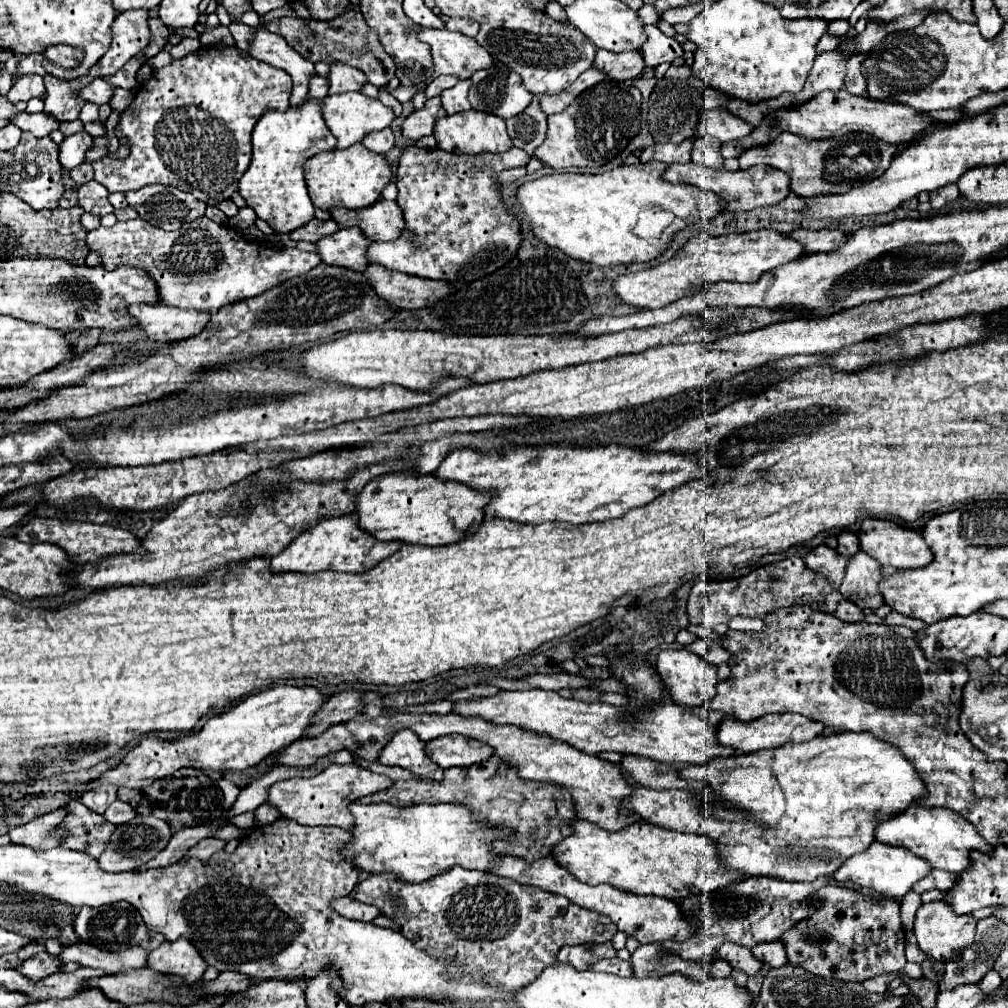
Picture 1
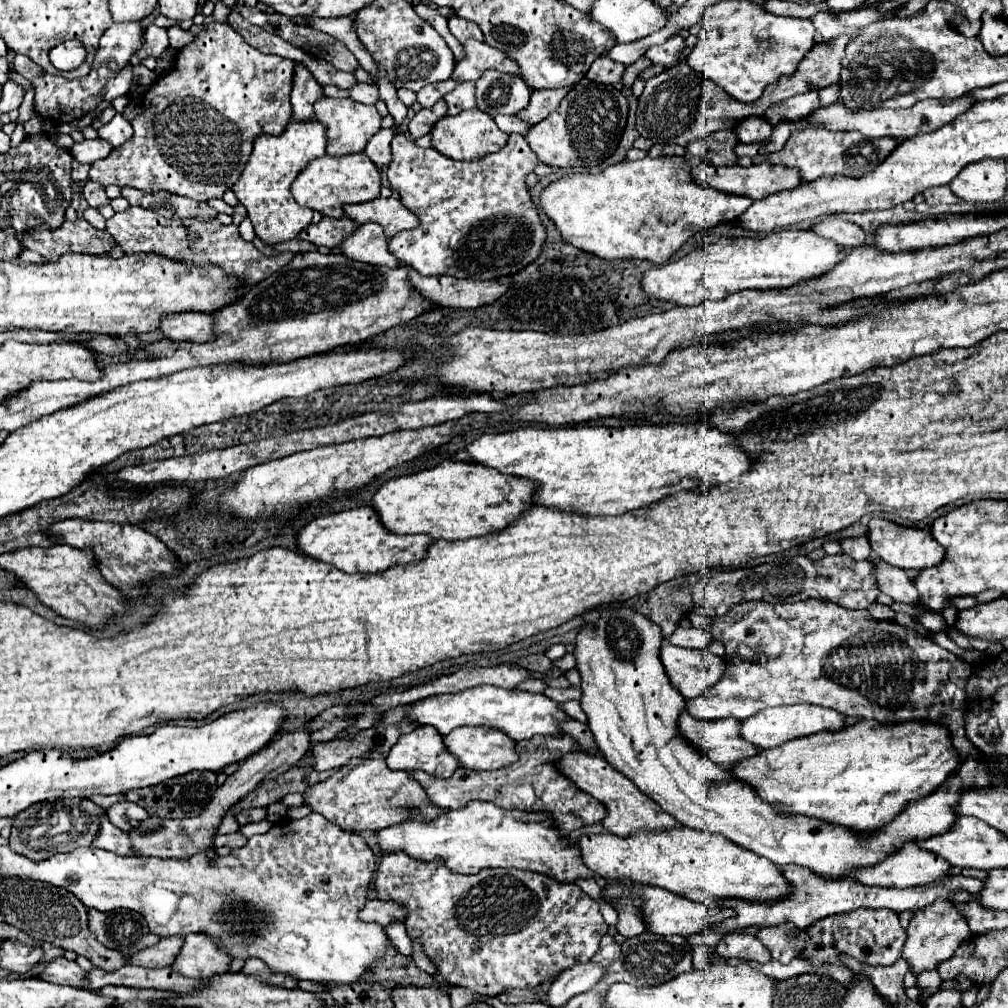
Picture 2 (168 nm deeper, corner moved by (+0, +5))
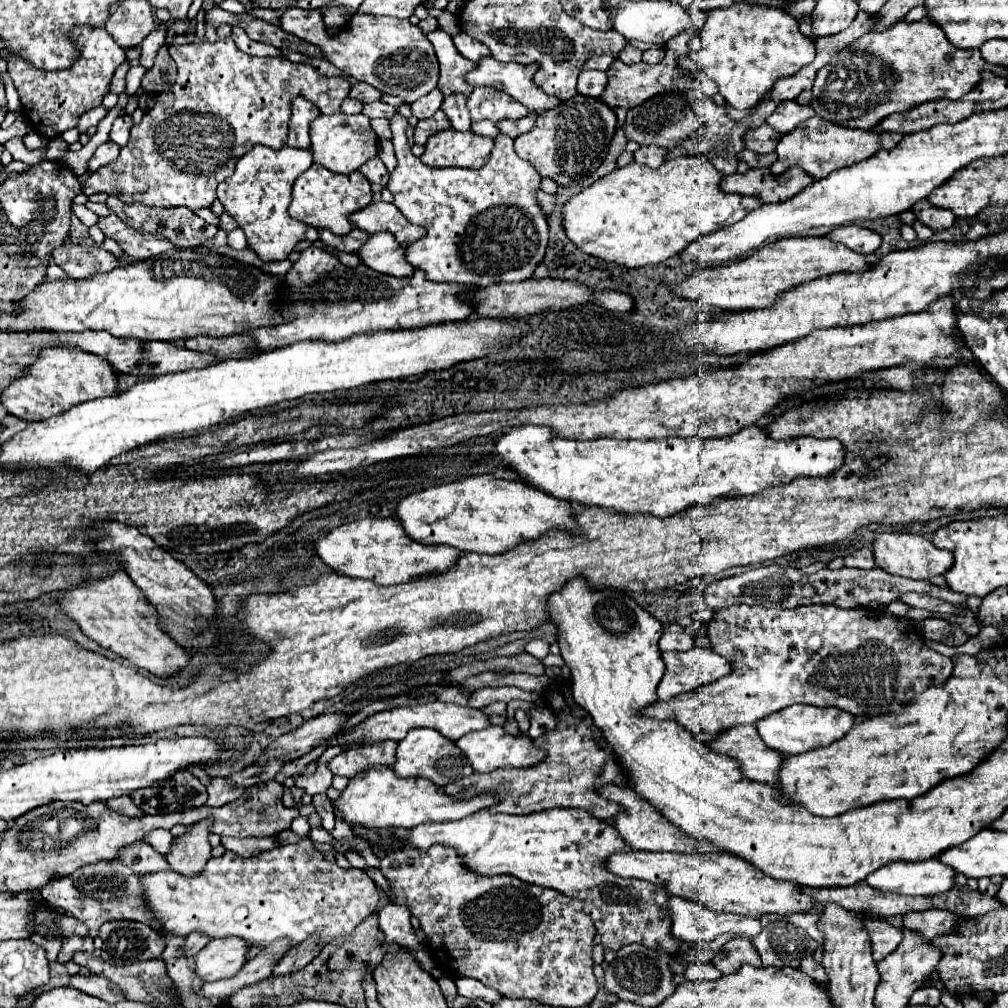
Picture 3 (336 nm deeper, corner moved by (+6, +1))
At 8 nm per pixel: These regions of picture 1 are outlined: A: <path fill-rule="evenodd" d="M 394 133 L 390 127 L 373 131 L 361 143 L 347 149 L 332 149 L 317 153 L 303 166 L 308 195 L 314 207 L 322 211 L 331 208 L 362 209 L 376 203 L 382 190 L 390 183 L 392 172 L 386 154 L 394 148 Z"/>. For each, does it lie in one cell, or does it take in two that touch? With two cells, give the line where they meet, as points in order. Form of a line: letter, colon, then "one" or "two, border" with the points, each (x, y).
A: two, border (360, 144), (375, 153), (385, 156)

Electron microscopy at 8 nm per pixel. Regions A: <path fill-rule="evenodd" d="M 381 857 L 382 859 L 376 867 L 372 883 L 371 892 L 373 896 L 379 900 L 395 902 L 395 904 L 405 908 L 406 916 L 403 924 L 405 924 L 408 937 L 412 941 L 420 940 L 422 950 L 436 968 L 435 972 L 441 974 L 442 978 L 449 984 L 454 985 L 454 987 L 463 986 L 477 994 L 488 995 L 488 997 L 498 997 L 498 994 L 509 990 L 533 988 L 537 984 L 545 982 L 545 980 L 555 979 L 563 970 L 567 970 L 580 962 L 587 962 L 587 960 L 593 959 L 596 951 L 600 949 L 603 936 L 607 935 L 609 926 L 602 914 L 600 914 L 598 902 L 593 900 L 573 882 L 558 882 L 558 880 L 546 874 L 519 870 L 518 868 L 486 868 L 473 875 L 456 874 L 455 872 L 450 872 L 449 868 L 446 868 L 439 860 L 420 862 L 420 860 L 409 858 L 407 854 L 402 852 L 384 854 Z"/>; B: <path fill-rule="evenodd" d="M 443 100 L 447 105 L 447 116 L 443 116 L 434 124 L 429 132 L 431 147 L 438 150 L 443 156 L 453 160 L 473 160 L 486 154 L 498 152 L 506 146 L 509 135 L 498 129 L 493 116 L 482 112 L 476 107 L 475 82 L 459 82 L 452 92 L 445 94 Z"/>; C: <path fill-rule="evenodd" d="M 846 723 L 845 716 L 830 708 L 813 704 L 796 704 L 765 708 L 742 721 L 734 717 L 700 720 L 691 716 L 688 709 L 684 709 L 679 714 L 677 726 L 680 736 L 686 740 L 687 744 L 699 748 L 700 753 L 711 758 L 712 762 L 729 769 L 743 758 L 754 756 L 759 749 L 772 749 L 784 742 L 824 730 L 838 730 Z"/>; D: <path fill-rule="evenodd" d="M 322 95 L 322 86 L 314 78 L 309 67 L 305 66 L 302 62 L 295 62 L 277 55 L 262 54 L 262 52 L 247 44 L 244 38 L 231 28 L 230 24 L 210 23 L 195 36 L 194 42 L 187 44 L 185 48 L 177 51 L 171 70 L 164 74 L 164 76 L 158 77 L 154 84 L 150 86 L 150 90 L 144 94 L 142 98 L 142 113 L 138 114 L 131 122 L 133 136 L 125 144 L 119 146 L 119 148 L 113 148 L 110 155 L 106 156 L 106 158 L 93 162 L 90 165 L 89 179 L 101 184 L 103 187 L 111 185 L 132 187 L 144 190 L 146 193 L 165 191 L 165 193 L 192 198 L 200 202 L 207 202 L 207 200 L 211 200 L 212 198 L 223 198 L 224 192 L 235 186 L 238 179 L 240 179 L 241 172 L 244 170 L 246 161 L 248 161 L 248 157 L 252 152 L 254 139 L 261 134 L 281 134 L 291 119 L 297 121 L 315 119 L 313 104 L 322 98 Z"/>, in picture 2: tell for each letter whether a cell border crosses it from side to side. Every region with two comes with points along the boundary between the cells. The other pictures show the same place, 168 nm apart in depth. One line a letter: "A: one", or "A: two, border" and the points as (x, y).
A: one
B: two, border (475, 107), (454, 115), (447, 115)
C: two, border (740, 721), (738, 724), (739, 734), (759, 748)
D: two, border (295, 62), (290, 90), (292, 118)

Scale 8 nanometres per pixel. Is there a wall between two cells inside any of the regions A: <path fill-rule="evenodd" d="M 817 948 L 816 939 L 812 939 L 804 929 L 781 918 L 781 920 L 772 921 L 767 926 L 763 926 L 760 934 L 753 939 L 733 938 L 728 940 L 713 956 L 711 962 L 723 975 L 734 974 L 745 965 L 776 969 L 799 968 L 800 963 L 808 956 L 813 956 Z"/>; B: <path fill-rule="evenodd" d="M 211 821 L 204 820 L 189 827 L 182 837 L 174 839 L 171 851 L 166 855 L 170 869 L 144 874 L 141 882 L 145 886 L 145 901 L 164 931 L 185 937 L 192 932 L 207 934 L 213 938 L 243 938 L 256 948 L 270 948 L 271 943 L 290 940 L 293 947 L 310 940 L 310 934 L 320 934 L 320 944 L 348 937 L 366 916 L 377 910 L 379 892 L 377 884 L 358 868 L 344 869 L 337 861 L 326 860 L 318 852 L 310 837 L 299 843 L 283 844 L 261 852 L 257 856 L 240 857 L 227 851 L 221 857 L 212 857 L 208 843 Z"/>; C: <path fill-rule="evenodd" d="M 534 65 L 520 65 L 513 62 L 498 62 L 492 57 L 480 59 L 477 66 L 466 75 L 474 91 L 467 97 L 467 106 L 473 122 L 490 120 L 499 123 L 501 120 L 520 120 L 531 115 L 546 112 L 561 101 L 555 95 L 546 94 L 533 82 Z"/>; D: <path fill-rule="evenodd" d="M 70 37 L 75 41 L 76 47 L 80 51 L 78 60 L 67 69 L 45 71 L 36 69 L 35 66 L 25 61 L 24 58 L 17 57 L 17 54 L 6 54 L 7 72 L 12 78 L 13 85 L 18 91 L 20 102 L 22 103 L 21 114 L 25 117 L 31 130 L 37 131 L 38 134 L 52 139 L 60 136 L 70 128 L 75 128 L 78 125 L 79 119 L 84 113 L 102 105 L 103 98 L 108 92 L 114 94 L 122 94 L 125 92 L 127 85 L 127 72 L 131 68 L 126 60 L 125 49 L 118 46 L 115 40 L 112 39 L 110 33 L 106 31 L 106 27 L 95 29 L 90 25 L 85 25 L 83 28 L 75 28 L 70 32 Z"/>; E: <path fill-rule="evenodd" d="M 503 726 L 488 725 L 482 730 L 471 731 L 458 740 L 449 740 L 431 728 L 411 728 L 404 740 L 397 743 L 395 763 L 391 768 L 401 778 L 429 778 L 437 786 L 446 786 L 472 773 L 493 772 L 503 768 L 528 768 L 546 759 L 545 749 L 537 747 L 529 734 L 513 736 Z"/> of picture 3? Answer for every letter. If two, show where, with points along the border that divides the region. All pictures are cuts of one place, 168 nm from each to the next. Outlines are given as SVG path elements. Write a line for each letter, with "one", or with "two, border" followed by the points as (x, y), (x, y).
A: two, border (751, 939), (757, 953), (762, 966)
B: two, border (211, 856), (206, 862), (204, 869), (196, 874), (188, 876), (170, 869)
C: two, border (474, 87), (482, 85), (494, 86), (514, 97), (532, 111)
D: two, border (126, 61), (113, 72), (108, 87), (111, 90)
E: two, border (455, 741), (455, 745), (467, 758), (475, 771)

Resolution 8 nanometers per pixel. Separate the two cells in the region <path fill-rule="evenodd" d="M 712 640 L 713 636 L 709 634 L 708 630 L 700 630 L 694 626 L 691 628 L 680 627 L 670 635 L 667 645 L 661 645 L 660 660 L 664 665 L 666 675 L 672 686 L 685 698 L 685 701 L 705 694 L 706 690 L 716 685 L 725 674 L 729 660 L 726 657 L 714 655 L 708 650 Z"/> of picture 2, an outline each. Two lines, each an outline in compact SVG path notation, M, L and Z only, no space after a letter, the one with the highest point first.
M676 628L670 635L669 643L678 645L683 648L708 649L713 640L713 636L708 630L700 630L699 628Z
M672 643L661 645L660 660L672 686L682 694L685 701L702 696L711 686L716 685L729 663L728 658L714 655L708 649L683 648Z

